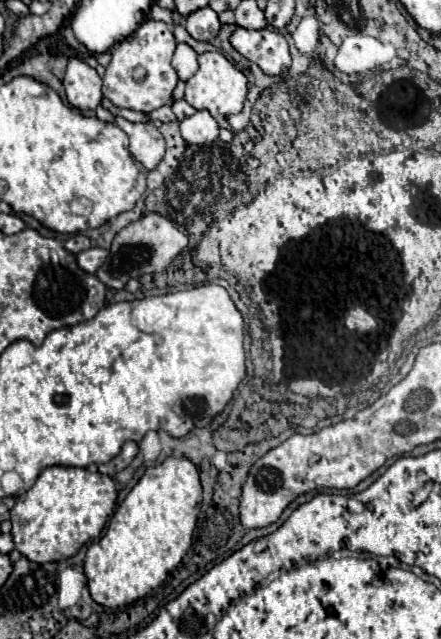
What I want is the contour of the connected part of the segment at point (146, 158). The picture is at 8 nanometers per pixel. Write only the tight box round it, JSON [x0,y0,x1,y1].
[116,117,164,171]

